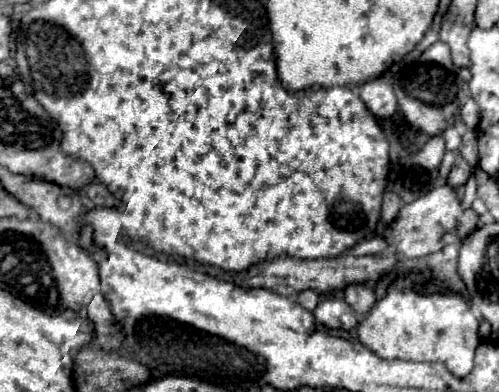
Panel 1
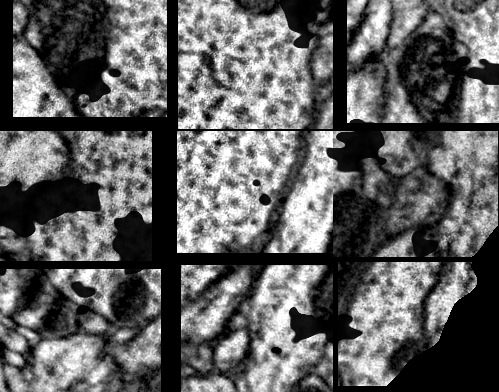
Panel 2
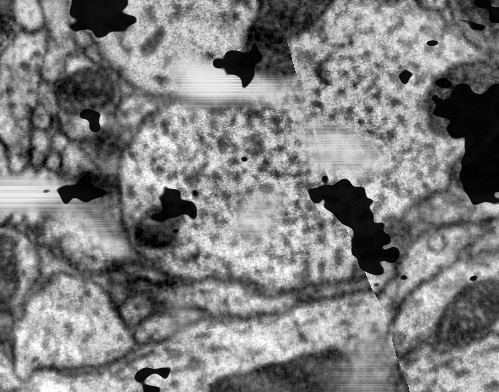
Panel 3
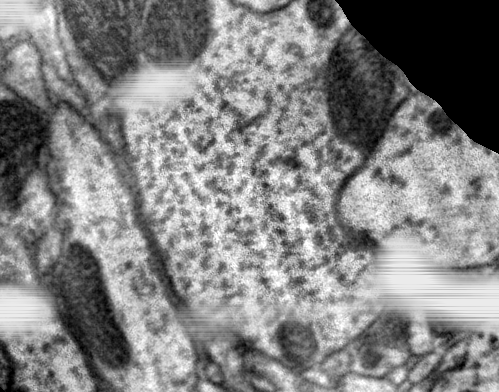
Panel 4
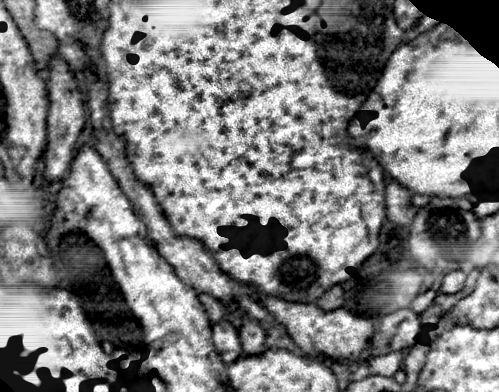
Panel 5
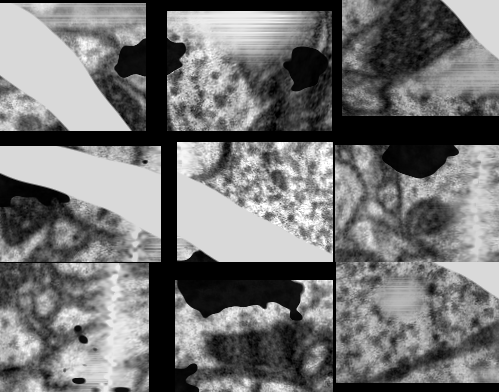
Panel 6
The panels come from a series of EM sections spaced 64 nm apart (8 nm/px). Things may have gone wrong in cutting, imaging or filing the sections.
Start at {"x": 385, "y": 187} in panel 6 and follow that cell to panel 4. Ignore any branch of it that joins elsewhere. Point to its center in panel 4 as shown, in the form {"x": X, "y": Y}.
{"x": 335, "y": 364}

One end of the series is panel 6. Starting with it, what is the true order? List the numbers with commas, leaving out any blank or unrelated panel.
6, 4, 2, 1, 3, 5

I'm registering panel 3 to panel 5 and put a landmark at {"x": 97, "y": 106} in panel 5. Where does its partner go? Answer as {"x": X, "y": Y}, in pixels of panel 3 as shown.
{"x": 405, "y": 231}

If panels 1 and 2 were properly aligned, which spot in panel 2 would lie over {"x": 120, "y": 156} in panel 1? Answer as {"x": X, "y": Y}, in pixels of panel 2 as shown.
{"x": 284, "y": 79}

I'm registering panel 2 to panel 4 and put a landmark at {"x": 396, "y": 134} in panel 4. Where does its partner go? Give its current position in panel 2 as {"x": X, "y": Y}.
{"x": 40, "y": 80}

